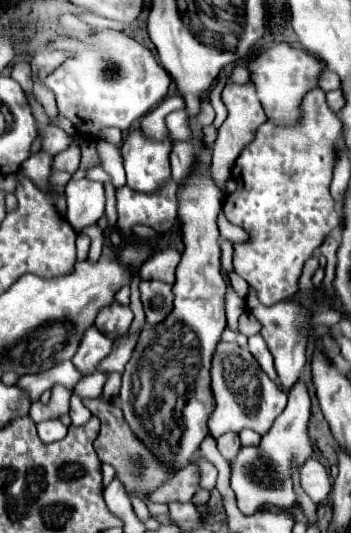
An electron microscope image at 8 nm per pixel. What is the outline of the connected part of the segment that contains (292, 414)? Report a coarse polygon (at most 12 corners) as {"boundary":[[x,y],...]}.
{"boundary":[[307,385],[259,447],[233,461],[231,489],[241,513],[297,505],[291,459],[311,455]]}

